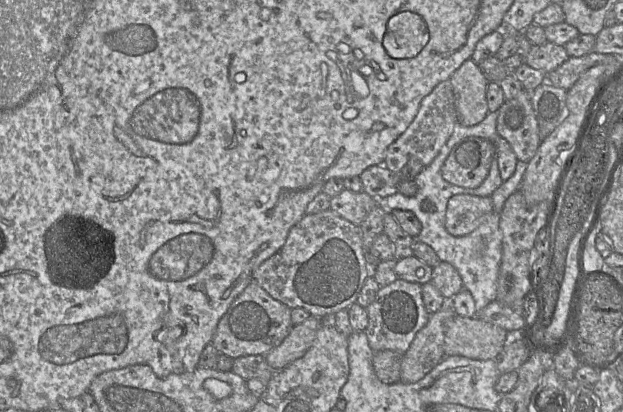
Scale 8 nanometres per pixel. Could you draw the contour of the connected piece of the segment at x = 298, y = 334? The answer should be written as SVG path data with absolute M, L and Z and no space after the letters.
M309 317L299 325L293 325L280 345L265 355L265 360L275 372L301 358L311 347L317 332L323 325L320 318Z

